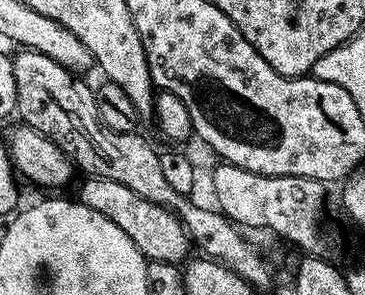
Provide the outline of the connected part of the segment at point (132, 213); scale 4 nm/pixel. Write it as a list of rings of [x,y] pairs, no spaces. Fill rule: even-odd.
[[[95,175],[84,180],[88,181],[84,181],[80,185],[80,194],[78,194],[80,204],[98,211],[98,215],[106,215],[106,219],[110,219],[110,223],[118,223],[118,227],[122,227],[122,231],[126,231],[126,235],[130,235],[130,239],[134,239],[138,251],[142,251],[142,255],[149,261],[180,263],[189,256],[189,254],[187,255],[188,245],[190,249],[188,230],[184,228],[180,218],[171,209],[142,199],[142,195],[138,195],[138,191],[130,191],[130,187],[126,187],[126,183],[107,181],[104,177]]]

